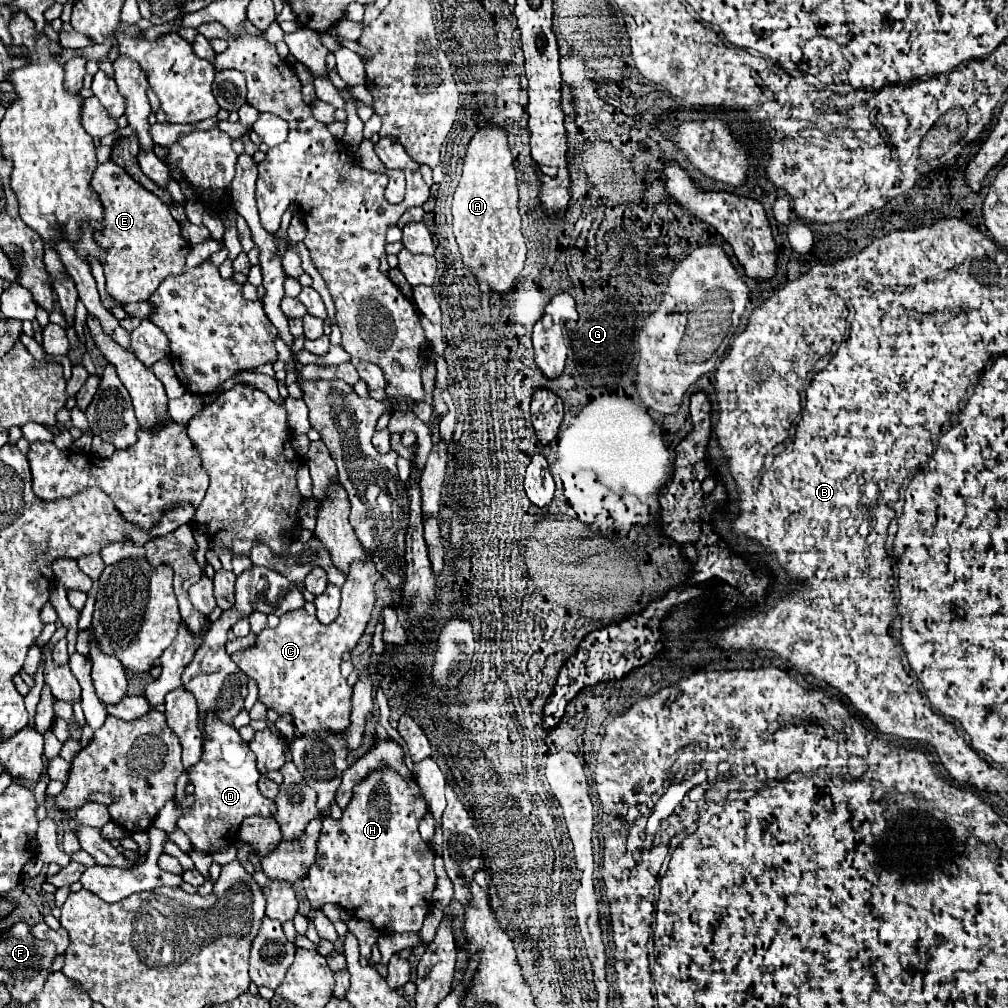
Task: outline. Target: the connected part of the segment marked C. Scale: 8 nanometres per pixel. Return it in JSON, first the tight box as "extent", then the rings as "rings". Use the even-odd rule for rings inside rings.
{"extent":[231,554,377,734],"rings":[[[365,554],[365,560],[351,564],[347,582],[341,588],[343,600],[339,618],[333,624],[323,626],[315,620],[315,616],[309,616],[305,608],[299,608],[281,616],[277,628],[265,628],[257,634],[253,646],[231,654],[233,662],[257,682],[259,700],[277,714],[291,714],[301,734],[321,728],[329,732],[343,732],[351,724],[349,714],[353,688],[341,676],[339,664],[341,654],[357,646],[371,618],[377,600],[373,582],[375,574],[377,570],[371,554]]]}

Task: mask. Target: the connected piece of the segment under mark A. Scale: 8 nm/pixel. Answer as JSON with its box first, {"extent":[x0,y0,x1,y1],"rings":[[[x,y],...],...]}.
{"extent":[453,126,525,292],"rings":[[[485,126],[481,128],[471,142],[467,144],[467,154],[463,162],[463,174],[461,182],[453,196],[453,232],[459,244],[459,250],[463,254],[465,266],[477,276],[479,282],[489,284],[495,292],[507,292],[511,286],[505,286],[505,278],[515,278],[517,270],[523,270],[523,254],[525,250],[525,238],[521,234],[521,216],[517,212],[517,178],[513,168],[513,158],[507,148],[507,134],[499,126]]]}

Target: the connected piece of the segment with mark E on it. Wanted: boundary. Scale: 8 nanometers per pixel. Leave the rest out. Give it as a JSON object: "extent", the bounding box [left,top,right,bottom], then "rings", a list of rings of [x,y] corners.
{"extent":[91,162,189,304],"rings":[[[115,162],[99,164],[93,174],[91,190],[97,192],[103,206],[103,222],[93,222],[93,238],[105,252],[101,258],[107,292],[119,304],[145,302],[159,284],[177,272],[183,272],[189,242],[183,240],[180,225],[167,205],[138,184]]]}

